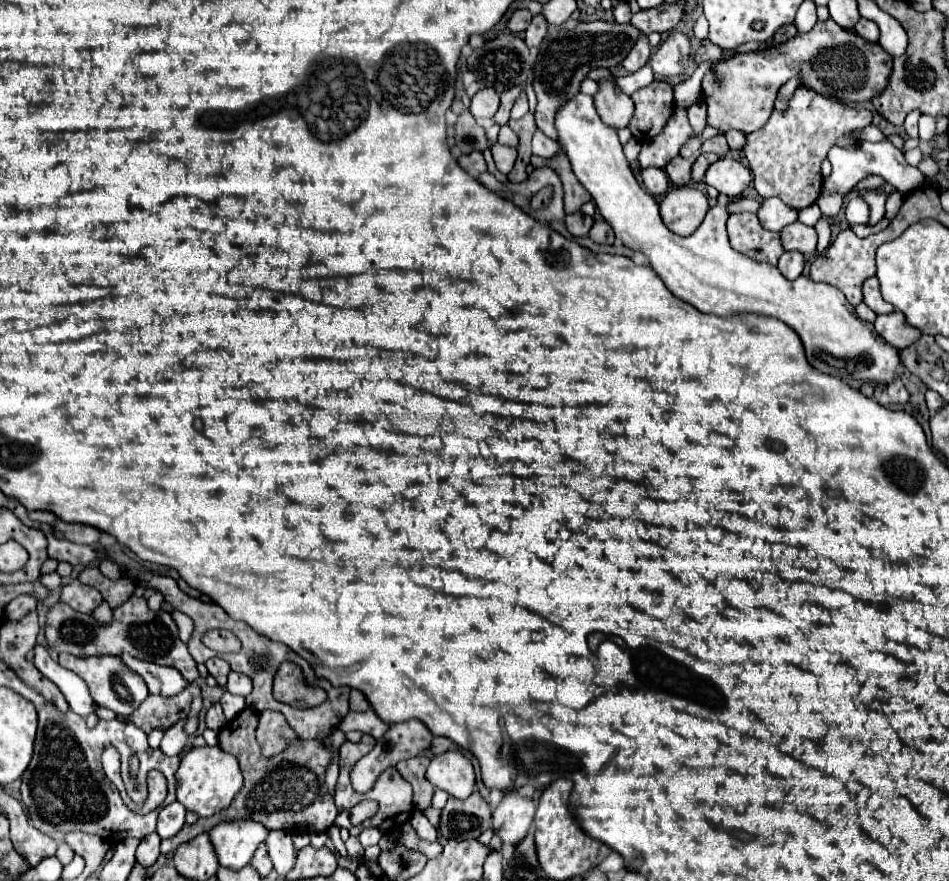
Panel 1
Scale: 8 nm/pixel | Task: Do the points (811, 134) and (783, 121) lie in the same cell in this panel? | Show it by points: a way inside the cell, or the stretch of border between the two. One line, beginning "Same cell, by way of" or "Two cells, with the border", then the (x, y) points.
Same cell, by way of (795, 130)

